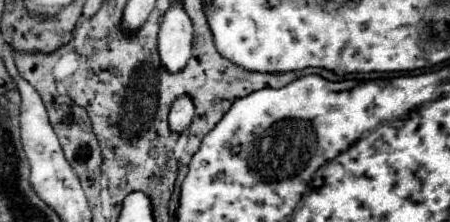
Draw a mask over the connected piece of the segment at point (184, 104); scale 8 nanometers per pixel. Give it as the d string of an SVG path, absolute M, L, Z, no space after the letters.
M182 96L174 102L174 106L170 108L170 116L168 116L168 126L172 134L182 134L190 122L194 118L194 104L190 102L188 96Z

